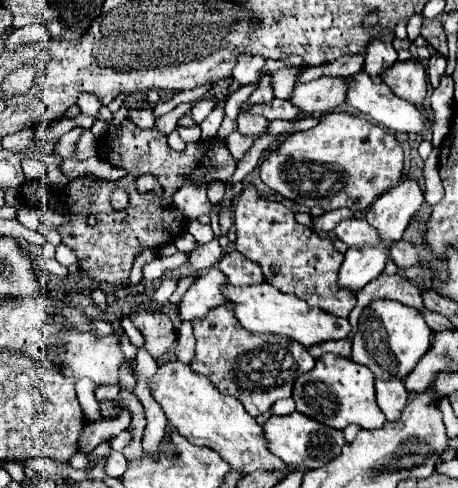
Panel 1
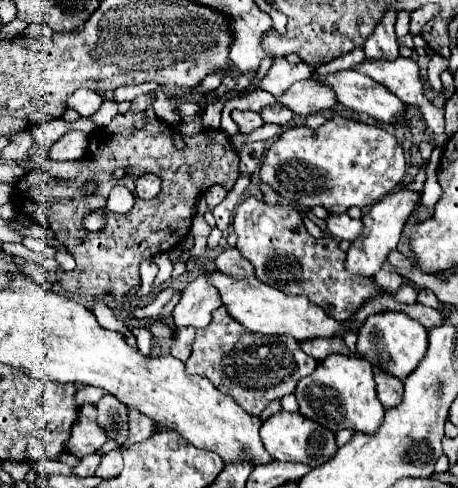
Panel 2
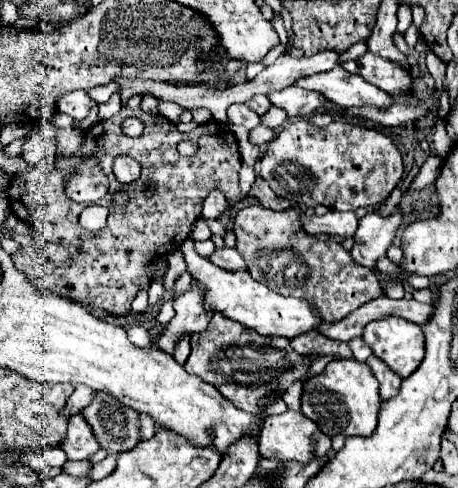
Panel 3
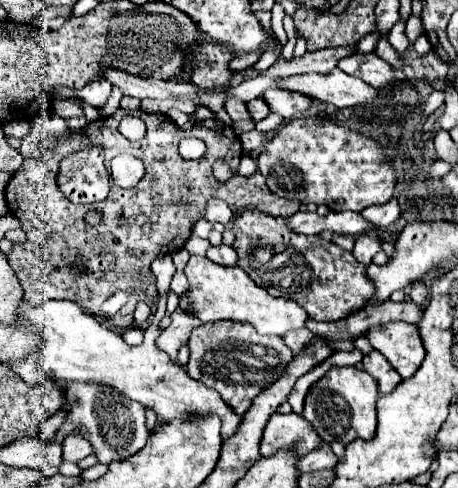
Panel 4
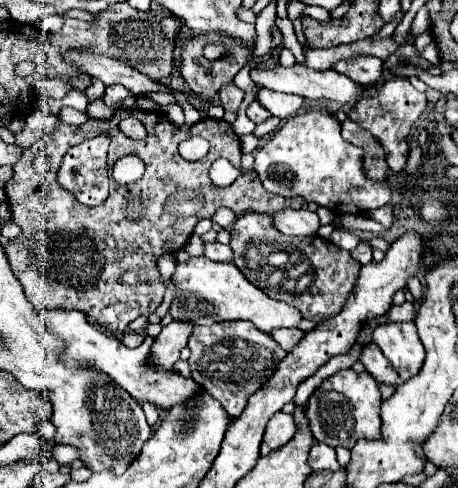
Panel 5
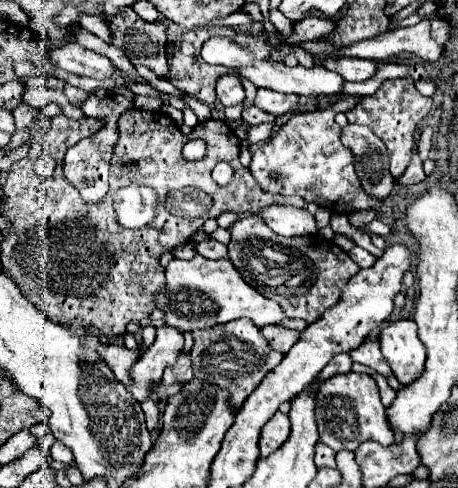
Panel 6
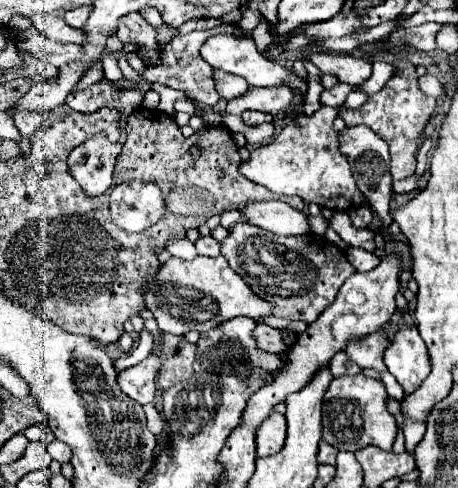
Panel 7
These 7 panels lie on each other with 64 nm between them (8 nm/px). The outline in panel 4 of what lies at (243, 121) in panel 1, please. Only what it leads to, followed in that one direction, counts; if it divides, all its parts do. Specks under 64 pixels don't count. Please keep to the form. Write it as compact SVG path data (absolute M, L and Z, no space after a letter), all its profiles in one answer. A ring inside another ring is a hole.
M228 98L226 100L226 112L232 118L232 122L242 122L242 120L252 122L252 116L250 116L246 104L242 100L238 100L238 98Z

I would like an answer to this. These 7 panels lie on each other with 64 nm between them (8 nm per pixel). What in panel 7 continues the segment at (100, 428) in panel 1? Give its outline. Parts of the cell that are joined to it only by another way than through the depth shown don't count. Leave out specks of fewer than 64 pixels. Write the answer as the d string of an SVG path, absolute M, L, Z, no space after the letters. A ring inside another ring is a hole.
M54 440L47 448L52 459L60 464L68 463L72 457L71 448L62 441Z

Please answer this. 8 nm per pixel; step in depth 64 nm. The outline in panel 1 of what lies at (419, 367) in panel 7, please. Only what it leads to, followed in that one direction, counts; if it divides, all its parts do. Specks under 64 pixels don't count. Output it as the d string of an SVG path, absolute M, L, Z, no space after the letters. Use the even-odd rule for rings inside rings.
M372 300L360 314L358 332L352 338L352 360L356 364L368 366L376 378L392 380L406 378L418 360L430 348L432 330L420 316L420 312L412 306L406 306L396 300Z

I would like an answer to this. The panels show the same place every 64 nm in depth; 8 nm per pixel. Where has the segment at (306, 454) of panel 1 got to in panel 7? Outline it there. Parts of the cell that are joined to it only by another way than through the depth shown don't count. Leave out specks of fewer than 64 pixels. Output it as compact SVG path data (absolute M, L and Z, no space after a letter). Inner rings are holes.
M272 412L270 418L266 418L256 432L256 454L272 456L280 452L284 440L286 440L286 418L278 412Z

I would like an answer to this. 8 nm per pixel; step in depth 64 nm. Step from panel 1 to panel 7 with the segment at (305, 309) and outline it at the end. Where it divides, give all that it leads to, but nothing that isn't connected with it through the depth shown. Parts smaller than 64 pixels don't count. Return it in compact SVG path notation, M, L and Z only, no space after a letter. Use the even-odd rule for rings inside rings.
M196 256L194 260L170 258L162 270L156 274L156 284L148 290L148 310L154 314L160 330L182 336L190 330L206 332L226 320L236 316L248 316L252 320L262 320L274 316L274 304L260 300L248 284L230 268L224 256L206 258Z

